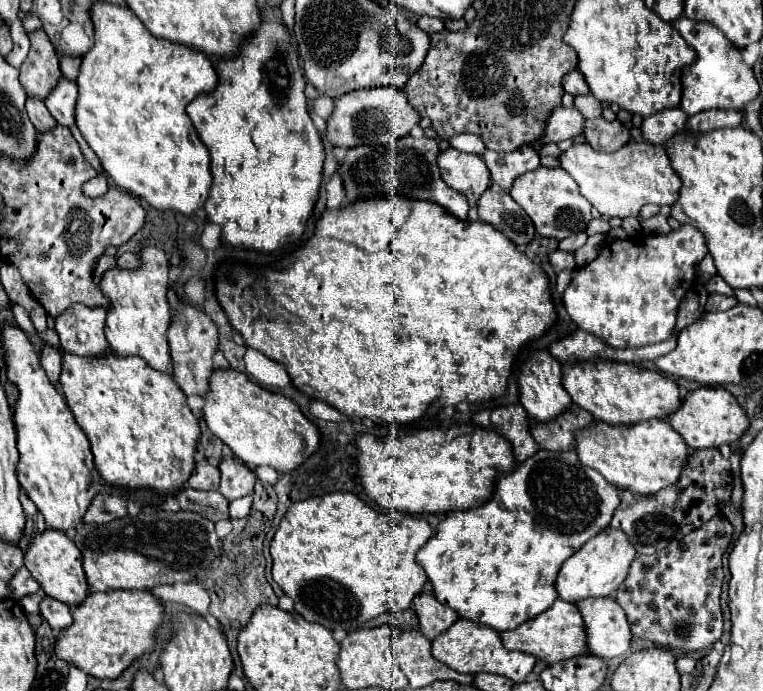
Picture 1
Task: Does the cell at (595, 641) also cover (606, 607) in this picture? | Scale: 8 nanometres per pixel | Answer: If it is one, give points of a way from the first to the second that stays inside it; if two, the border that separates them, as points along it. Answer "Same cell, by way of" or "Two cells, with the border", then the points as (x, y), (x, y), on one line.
Same cell, by way of (598, 631)

